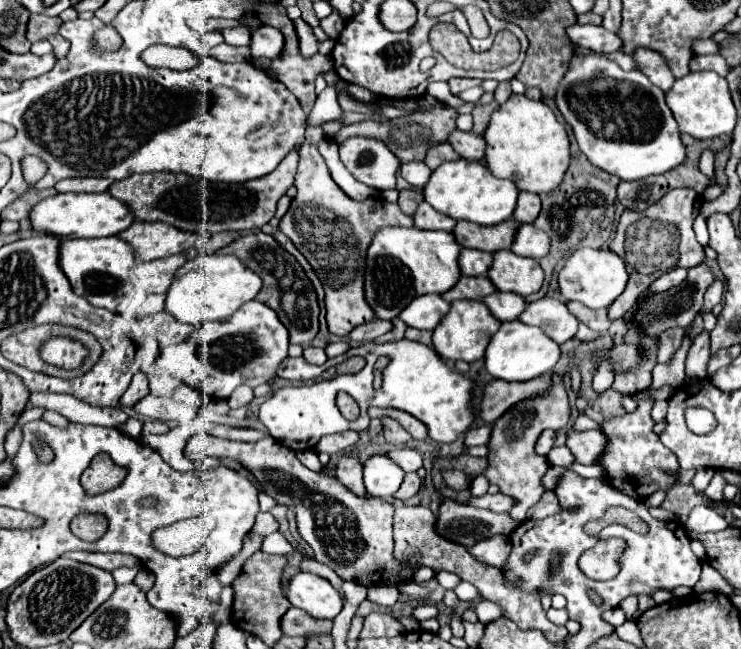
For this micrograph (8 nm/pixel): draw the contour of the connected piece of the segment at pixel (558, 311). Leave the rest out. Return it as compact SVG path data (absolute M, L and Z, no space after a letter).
M539 298L527 304L519 320L541 328L557 344L563 344L573 338L579 326L579 320L567 310L565 302L557 298Z

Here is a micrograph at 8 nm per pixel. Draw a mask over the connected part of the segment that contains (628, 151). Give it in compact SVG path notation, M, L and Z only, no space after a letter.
M577 54L573 56L569 70L559 84L555 100L563 118L571 124L579 148L589 158L589 162L609 174L619 176L621 180L639 180L653 174L663 174L683 164L687 156L675 118L665 104L665 92L651 84L649 78L639 70L625 72L613 60L607 60L603 56Z

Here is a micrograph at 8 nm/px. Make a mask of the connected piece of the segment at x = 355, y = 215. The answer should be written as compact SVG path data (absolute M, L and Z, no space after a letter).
M307 122L305 134L307 142L303 144L303 148L299 148L299 168L295 174L297 196L293 198L287 214L281 218L279 230L295 242L295 246L305 254L305 258L315 268L325 288L329 332L339 338L345 338L355 326L375 318L375 312L371 312L371 306L363 296L363 272L365 272L367 248L377 228L413 226L413 218L403 214L397 204L385 202L383 198L365 202L351 200L331 180L327 164L323 156L317 152L315 144L325 136L323 126L309 126Z

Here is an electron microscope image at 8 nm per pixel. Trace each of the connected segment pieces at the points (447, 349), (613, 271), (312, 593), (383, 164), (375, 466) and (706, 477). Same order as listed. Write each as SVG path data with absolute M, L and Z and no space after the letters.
M455 300L451 304L451 310L441 320L441 324L433 332L433 348L445 358L445 360L465 360L465 362L477 362L483 358L485 348L491 340L491 336L499 330L501 322L489 312L489 308L479 300Z
M579 248L565 262L559 272L559 288L565 300L577 300L589 308L607 308L613 300L625 290L629 274L625 270L625 262L611 250L593 250Z
M309 572L295 574L289 580L289 588L285 594L293 606L305 610L313 618L333 620L343 608L339 590L335 590L329 580Z
M349 138L339 146L341 162L363 184L375 190L395 188L395 174L399 168L397 156L379 140Z
M375 454L367 460L363 468L363 480L369 496L389 498L395 490L399 490L405 472L395 464L387 454Z
M701 468L701 470L697 470L697 474L695 474L695 478L693 478L693 486L695 486L699 492L703 492L703 490L709 486L713 474L715 474L715 470L711 470L711 468Z

